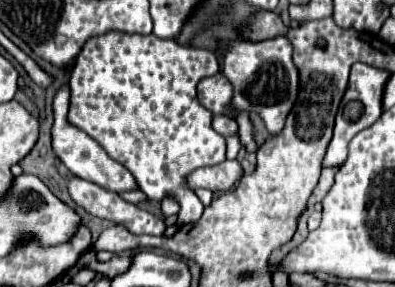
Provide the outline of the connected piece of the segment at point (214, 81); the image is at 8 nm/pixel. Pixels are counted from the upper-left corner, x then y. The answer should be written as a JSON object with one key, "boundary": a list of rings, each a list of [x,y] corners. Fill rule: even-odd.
{"boundary":[[[221,72],[201,80],[197,90],[199,90],[199,102],[213,114],[221,114],[229,106],[233,94],[229,80]]]}

